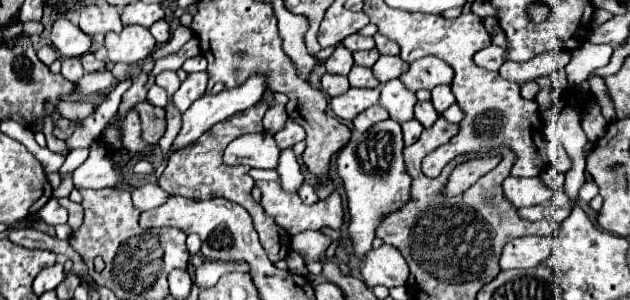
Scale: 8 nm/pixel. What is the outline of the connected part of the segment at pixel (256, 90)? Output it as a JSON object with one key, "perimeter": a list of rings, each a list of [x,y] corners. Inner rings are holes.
{"perimeter":[[[254,75],[254,77],[250,77],[244,85],[236,87],[236,89],[226,89],[226,91],[220,91],[220,93],[216,93],[216,95],[204,95],[204,97],[200,97],[200,101],[194,101],[194,103],[182,113],[182,129],[180,129],[180,133],[176,135],[172,147],[174,147],[174,149],[188,147],[192,141],[196,141],[198,137],[202,137],[202,133],[206,133],[206,131],[208,131],[210,127],[214,127],[216,123],[228,119],[228,117],[234,115],[234,113],[240,113],[240,111],[244,111],[244,109],[256,105],[256,103],[262,99],[264,91],[266,91],[266,79],[264,79],[262,75],[260,75],[260,77]]]}

